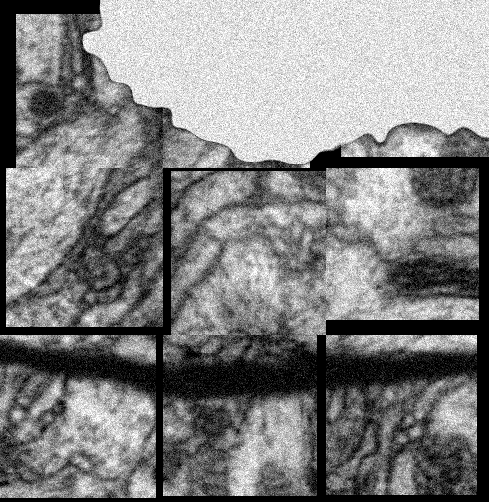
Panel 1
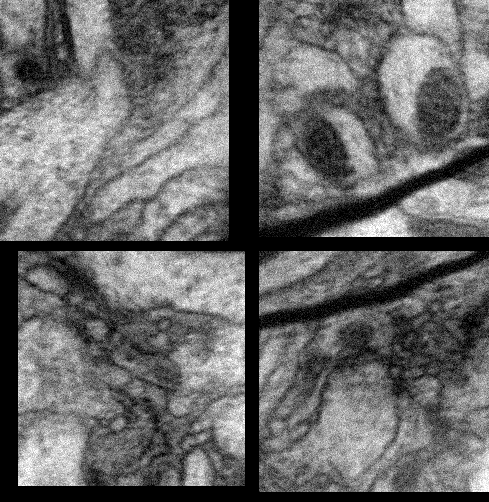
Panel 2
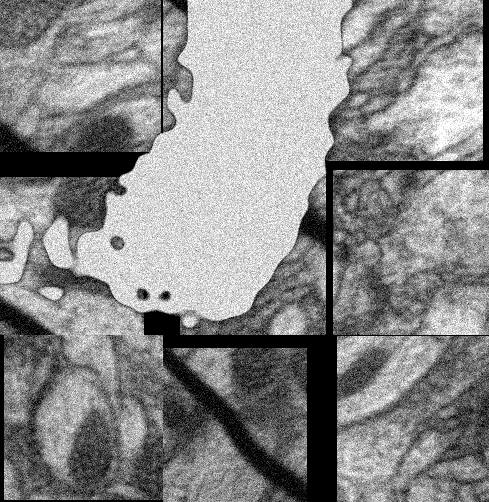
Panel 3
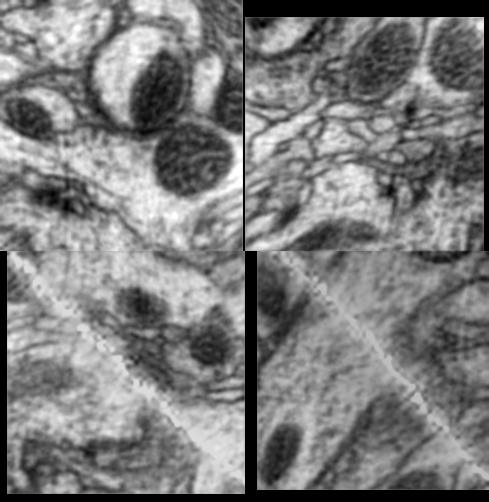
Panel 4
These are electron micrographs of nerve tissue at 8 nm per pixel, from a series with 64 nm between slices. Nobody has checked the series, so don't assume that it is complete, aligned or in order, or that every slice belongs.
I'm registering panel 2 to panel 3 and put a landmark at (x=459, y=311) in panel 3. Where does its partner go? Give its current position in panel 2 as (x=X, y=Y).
(x=51, y=460)

